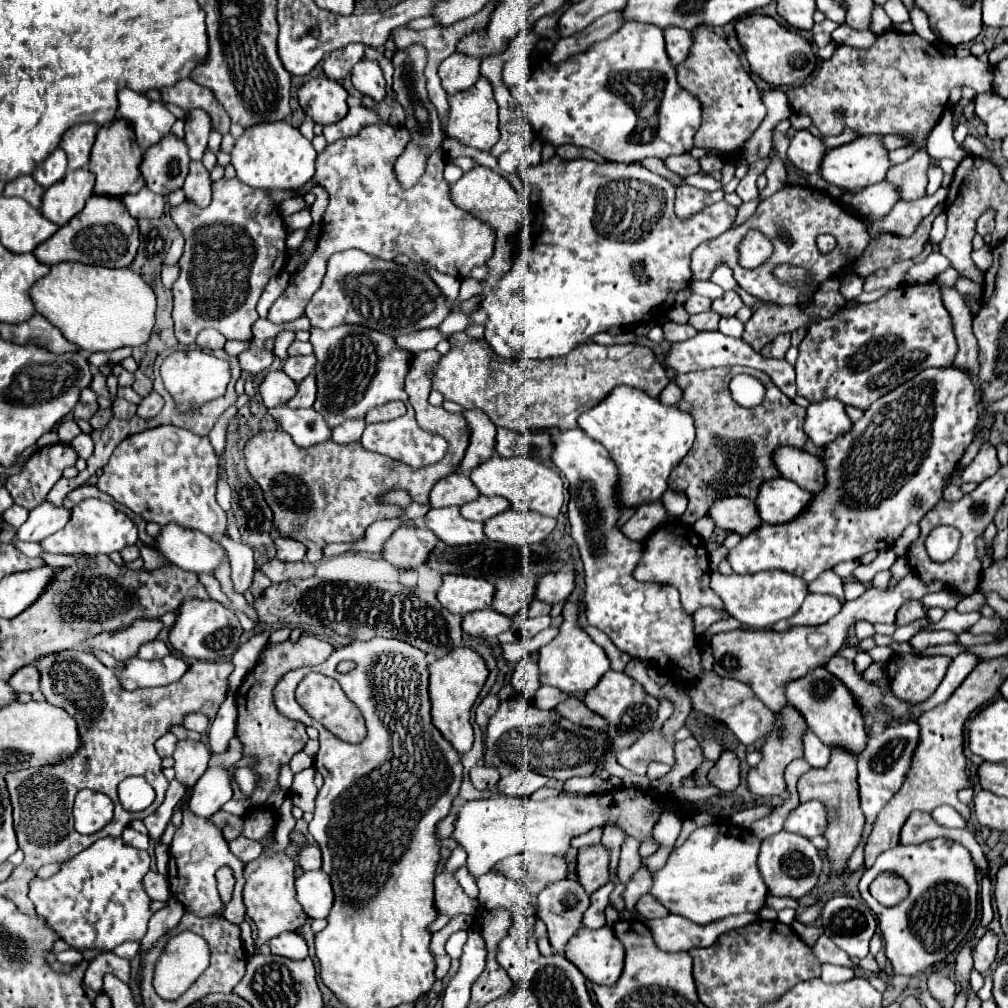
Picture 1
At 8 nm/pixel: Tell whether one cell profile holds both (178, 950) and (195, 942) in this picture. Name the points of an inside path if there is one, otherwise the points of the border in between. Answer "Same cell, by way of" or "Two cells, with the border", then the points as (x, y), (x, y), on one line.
Same cell, by way of (186, 948)

